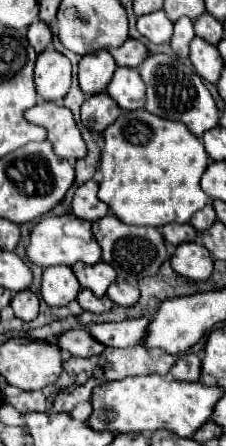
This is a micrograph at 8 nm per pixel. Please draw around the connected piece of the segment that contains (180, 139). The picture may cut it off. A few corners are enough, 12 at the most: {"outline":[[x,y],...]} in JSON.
{"outline":[[123,111],[99,199],[127,225],[189,223],[209,157],[185,123]]}

